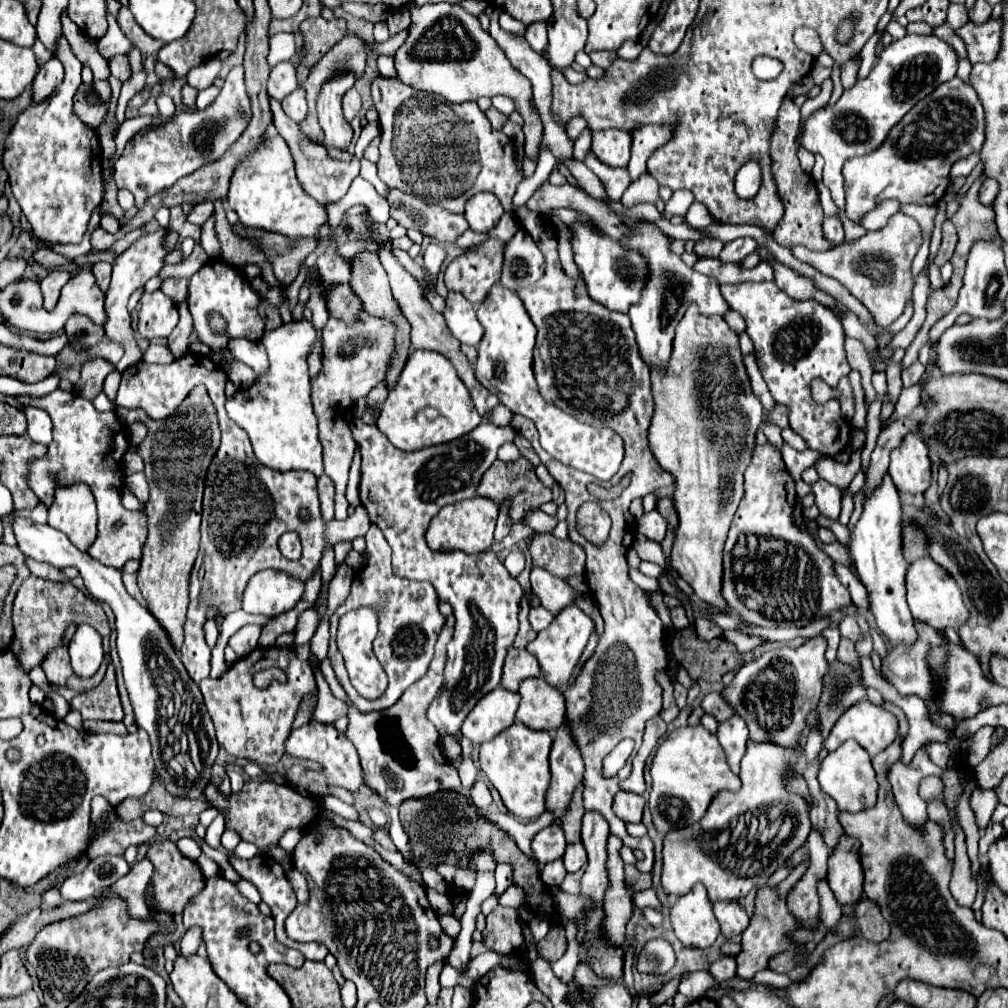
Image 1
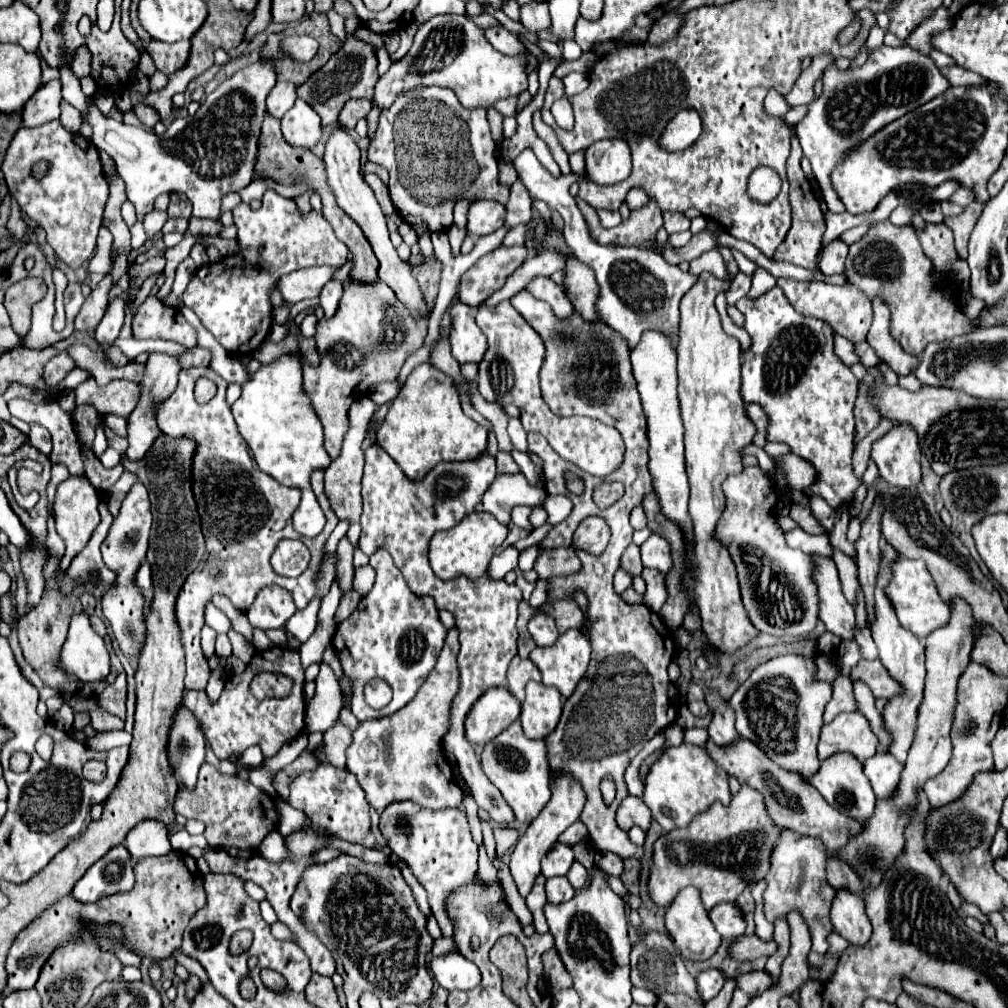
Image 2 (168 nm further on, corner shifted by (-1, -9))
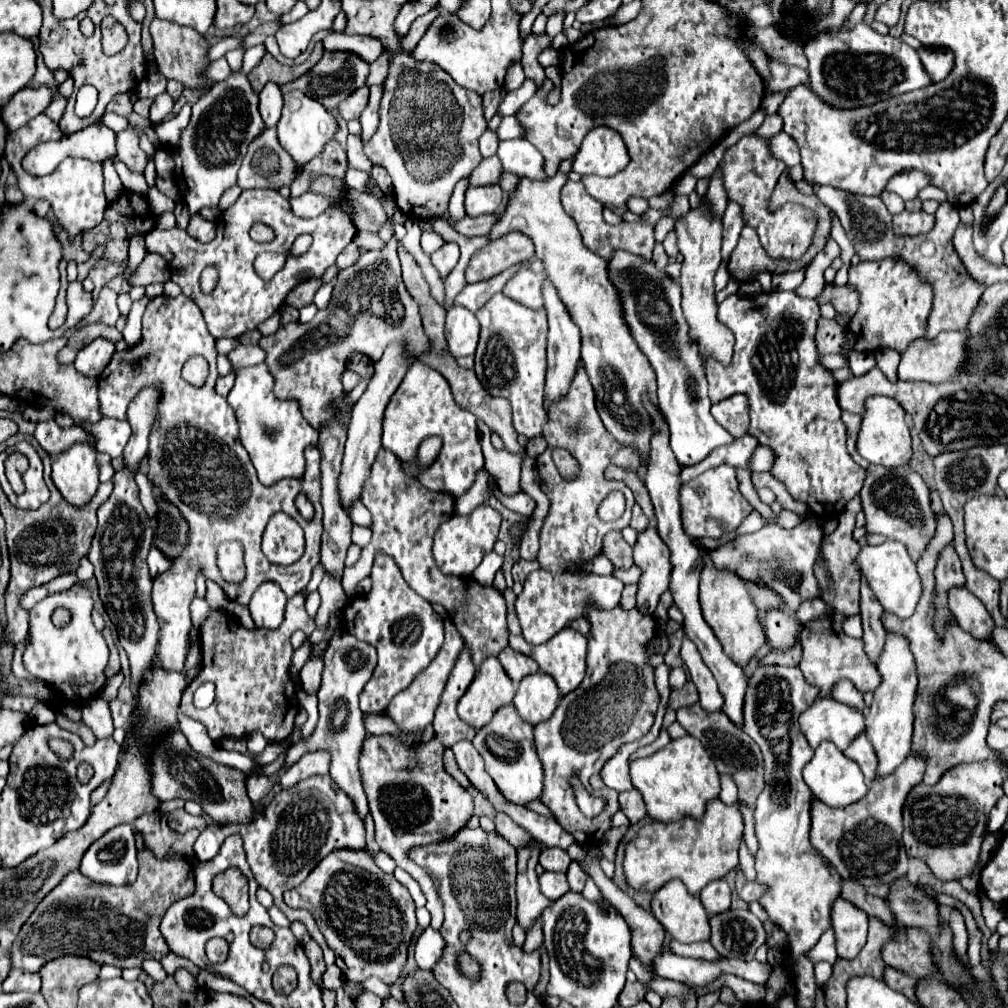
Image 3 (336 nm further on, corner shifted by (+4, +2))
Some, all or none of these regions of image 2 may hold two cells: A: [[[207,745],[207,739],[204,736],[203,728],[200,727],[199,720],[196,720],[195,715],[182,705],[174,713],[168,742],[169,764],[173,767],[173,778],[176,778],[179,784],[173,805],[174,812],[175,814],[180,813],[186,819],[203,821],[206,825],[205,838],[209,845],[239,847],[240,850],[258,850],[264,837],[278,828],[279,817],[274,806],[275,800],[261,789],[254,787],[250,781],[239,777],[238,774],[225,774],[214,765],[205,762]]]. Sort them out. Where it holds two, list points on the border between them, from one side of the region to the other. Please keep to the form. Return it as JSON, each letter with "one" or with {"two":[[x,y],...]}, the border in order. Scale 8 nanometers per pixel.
{"A":{"two":[[204,761],[199,767],[195,785],[191,789],[183,785],[179,786]]}}

